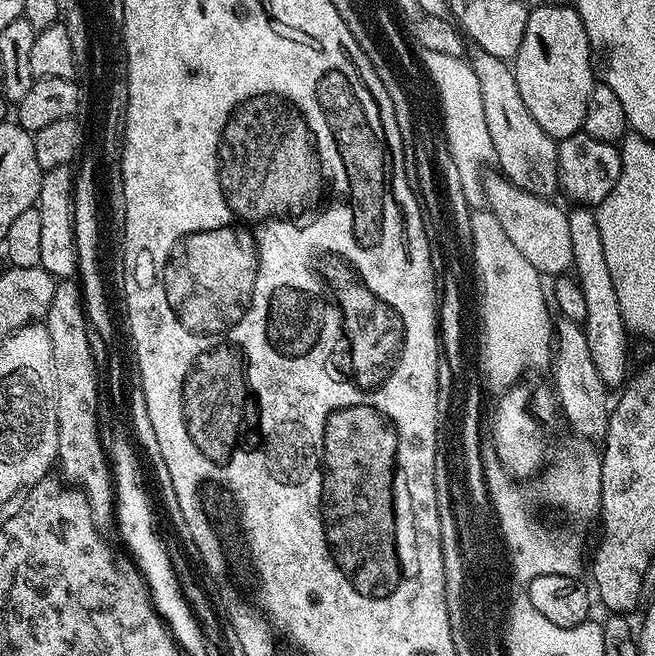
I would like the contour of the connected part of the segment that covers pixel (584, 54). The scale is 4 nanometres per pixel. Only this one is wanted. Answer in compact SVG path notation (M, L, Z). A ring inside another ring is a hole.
M540 4L531 9L526 22L526 34L522 34L522 46L518 46L518 54L514 58L514 71L518 82L518 94L522 102L526 102L526 110L559 142L568 136L581 131L586 118L586 102L590 102L594 83L594 61L592 47L586 38L586 26L582 26L582 18L575 7L564 4Z

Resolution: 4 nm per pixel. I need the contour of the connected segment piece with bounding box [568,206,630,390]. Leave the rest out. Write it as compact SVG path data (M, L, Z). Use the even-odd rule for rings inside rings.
M576 206L568 212L570 222L570 250L574 279L580 284L586 298L586 318L583 322L586 346L590 346L590 358L609 389L616 390L625 383L628 364L628 336L630 329L624 323L624 315L614 290L614 278L606 266L606 254L602 250L602 233L598 231L595 211L588 206Z

